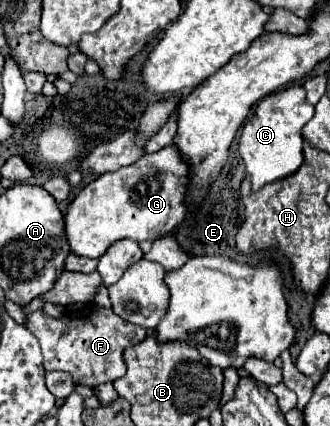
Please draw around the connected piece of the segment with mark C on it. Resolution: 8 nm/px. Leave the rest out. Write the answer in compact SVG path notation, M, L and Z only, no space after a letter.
M288 85L282 91L270 93L256 105L254 115L246 121L242 129L240 149L238 149L240 157L244 159L246 173L252 177L254 191L262 189L266 183L278 181L298 171L298 167L304 161L302 127L310 121L312 115L314 107L306 101L306 91L302 85Z

